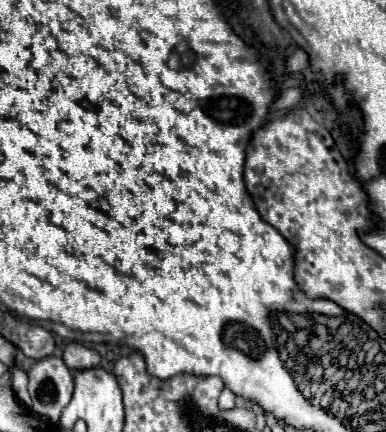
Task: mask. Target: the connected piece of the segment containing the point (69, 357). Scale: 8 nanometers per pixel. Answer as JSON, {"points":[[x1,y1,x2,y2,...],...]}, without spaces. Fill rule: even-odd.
{"points":[[71,342,65,352,63,352,63,360,65,364,77,372,77,370,89,370,89,368,97,368,99,366,99,354,91,348,85,348,79,342]]}

